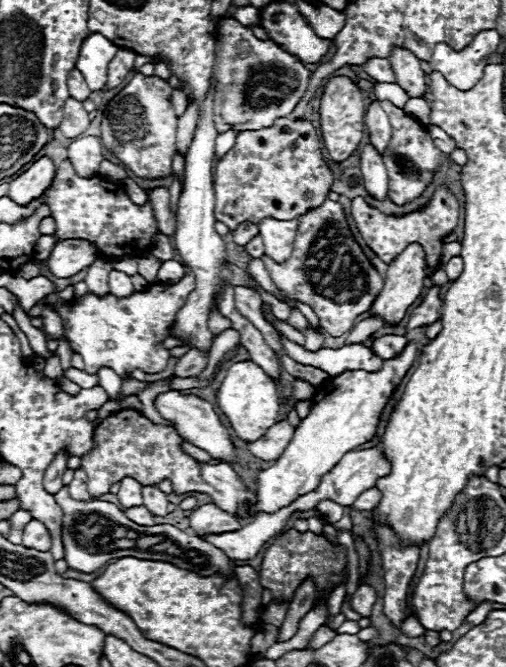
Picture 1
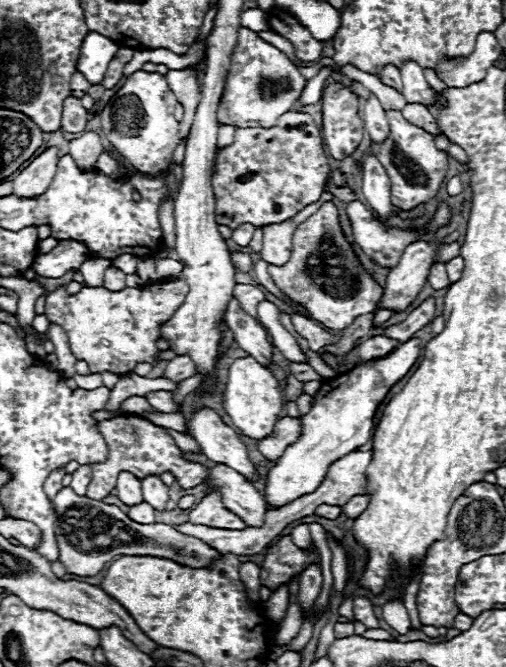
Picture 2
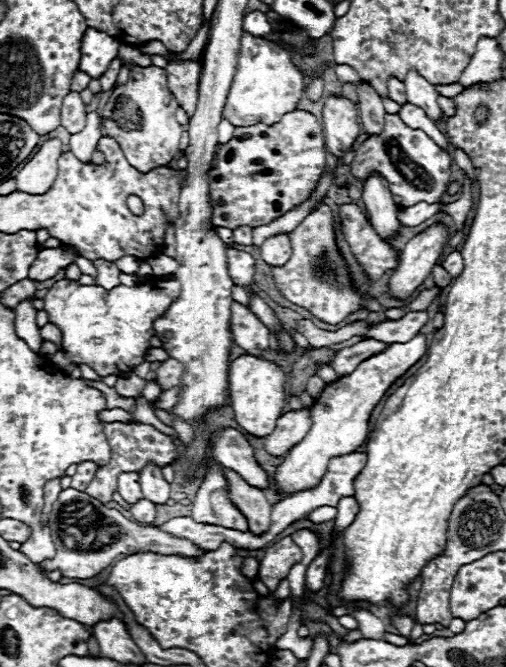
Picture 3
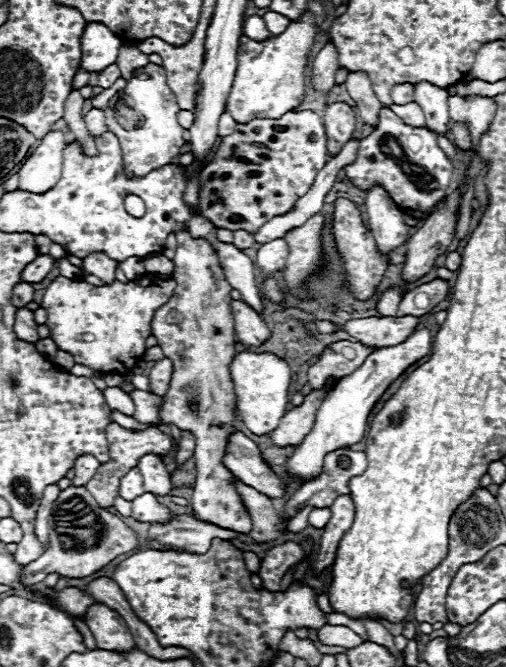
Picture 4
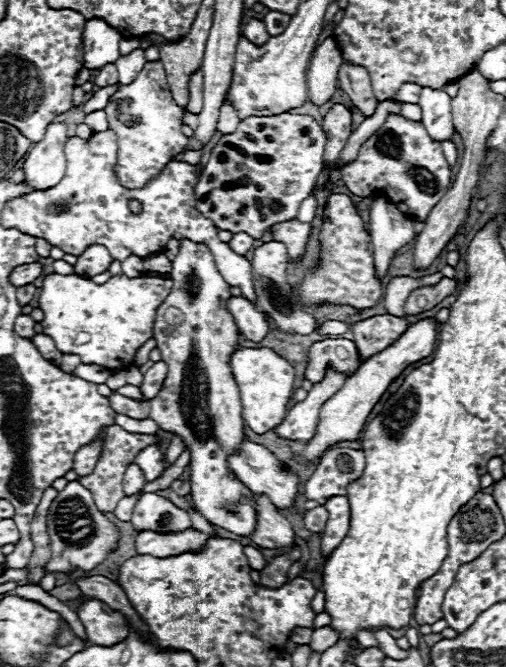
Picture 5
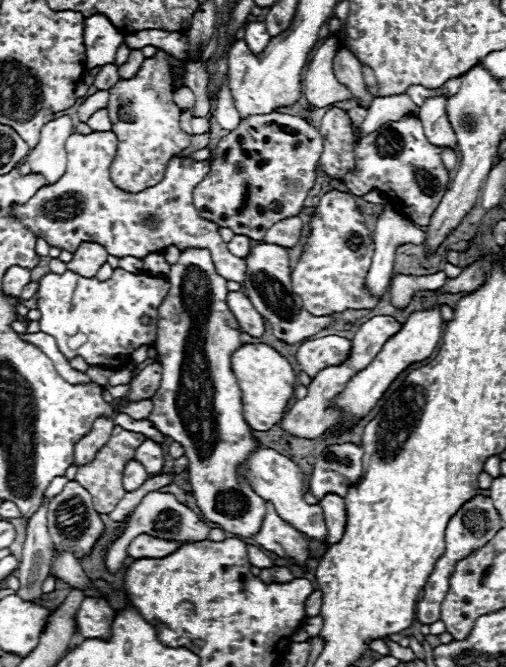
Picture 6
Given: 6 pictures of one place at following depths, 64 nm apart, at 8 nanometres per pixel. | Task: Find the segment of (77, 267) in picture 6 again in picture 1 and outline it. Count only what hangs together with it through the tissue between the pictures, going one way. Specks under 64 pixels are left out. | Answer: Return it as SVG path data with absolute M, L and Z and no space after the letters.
M112 270L108 274L108 286L110 286L110 292L116 296L130 296L134 292L134 288L130 284L130 276L120 270Z

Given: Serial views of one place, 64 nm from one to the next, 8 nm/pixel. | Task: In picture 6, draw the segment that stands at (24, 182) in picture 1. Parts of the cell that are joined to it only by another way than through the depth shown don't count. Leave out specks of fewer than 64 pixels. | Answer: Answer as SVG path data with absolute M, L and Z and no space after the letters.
M60 116L44 124L40 142L28 152L32 172L42 172L48 182L56 182L66 170L66 138L72 134L70 116Z

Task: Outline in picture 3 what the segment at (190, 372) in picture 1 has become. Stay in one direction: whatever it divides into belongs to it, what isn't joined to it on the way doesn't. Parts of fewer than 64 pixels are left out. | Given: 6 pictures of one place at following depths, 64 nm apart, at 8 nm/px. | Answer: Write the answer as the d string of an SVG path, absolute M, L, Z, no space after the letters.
M168 358L160 364L160 368L156 370L156 378L154 382L160 386L162 392L166 392L168 388L174 388L180 382L180 374L182 374L182 366L178 360Z

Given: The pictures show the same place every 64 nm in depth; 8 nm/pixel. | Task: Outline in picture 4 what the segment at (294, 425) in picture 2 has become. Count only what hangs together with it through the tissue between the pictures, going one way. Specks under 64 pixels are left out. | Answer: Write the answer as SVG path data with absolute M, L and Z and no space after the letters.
M334 378L332 382L326 382L324 388L320 388L320 390L312 390L300 406L290 408L282 416L278 428L270 434L272 442L276 446L296 446L308 436L308 432L312 430L314 420L316 420L316 408L322 404L324 396L328 396L328 392L336 386L336 380L338 378Z

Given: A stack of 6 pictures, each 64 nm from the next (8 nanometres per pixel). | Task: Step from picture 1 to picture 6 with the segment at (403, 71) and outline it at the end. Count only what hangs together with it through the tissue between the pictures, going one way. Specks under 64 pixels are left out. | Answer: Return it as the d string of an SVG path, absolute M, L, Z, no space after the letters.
M430 98L420 106L418 112L420 122L424 124L424 132L432 144L438 148L456 150L456 136L446 116L446 98Z

